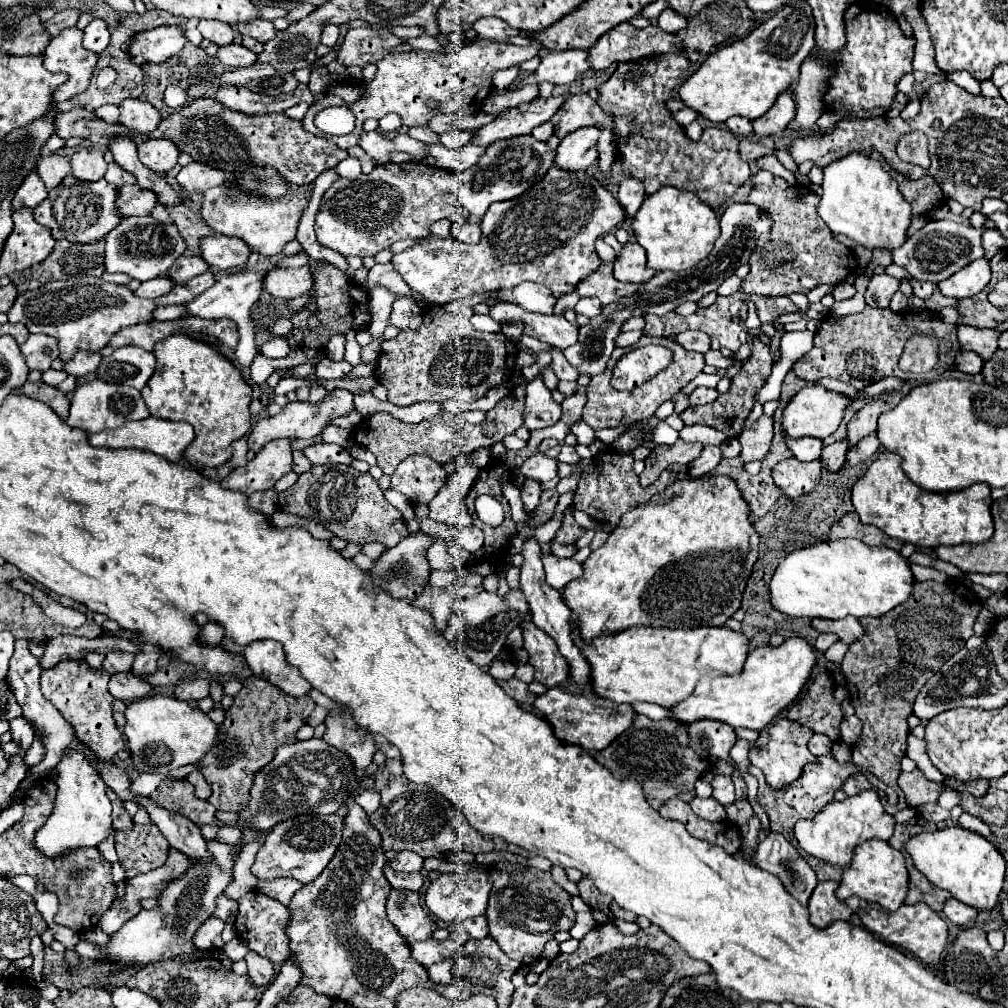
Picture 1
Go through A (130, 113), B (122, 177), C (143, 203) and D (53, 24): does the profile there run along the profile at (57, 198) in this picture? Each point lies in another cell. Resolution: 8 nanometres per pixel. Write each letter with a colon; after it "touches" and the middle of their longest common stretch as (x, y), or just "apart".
A: apart
B: touches (111, 183)
C: touches (116, 203)
D: apart

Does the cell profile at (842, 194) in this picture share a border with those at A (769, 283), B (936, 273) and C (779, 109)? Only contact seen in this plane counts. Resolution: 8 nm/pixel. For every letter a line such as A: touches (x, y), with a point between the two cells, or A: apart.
A: touches (822, 219)
B: touches (900, 245)
C: apart

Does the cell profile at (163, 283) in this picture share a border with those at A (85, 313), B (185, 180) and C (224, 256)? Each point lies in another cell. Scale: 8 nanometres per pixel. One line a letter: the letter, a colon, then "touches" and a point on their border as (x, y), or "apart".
A: touches (152, 299)
B: apart
C: apart

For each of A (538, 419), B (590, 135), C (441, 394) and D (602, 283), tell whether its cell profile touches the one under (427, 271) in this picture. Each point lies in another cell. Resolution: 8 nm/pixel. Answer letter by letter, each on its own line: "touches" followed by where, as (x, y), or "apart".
A: apart
B: touches (569, 168)
C: touches (464, 297)
D: touches (587, 276)

